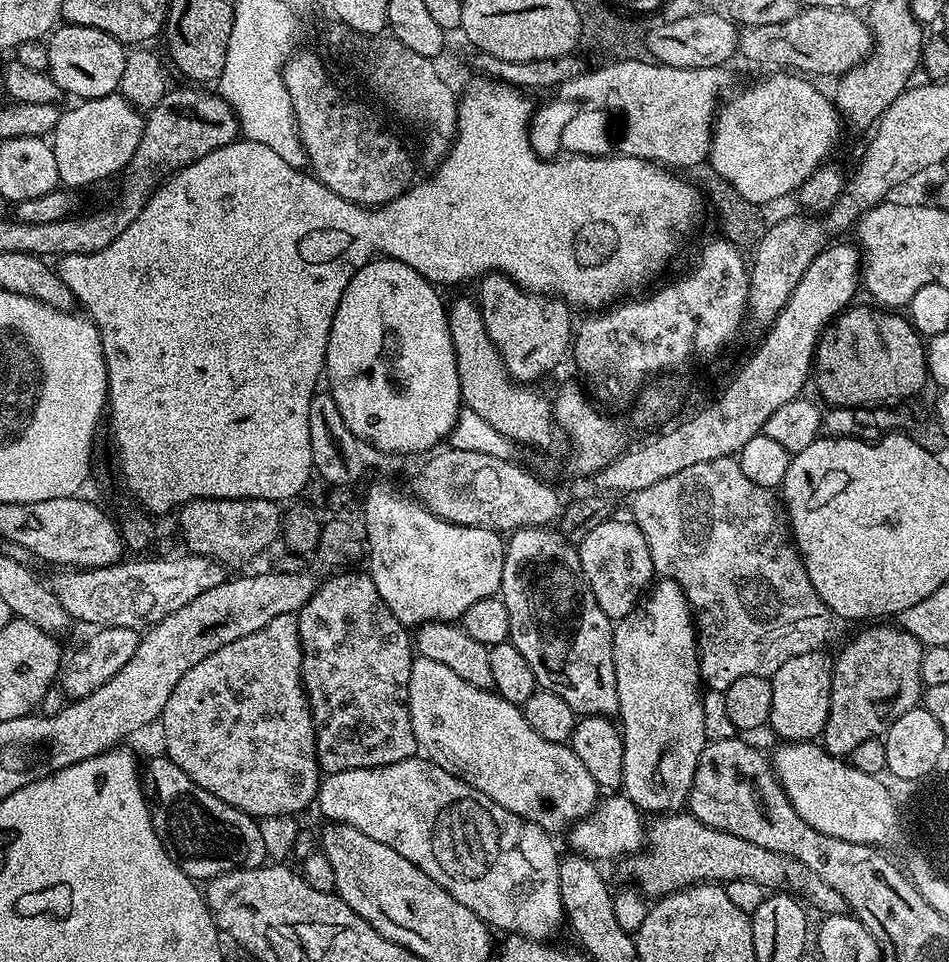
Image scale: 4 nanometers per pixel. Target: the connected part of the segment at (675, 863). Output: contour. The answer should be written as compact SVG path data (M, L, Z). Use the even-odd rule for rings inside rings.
M684 810L660 814L653 820L656 821L653 824L651 821L646 832L646 847L626 860L628 872L632 875L631 883L645 897L668 896L681 888L691 888L694 884L750 878L750 882L758 882L758 886L765 890L773 893L786 892L803 898L807 907L813 913L820 912L821 917L849 915L846 898L842 898L842 894L838 894L834 886L822 882L818 874L814 874L792 856L766 850L766 846L754 846L754 842L738 838L738 834L714 830L703 824L697 816Z

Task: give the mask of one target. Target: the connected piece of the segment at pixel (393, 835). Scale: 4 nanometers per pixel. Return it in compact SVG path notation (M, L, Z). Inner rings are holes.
M413 758L394 762L390 766L329 772L321 779L320 787L316 789L314 804L317 809L320 807L320 812L325 816L323 818L325 821L349 824L354 826L354 830L362 830L362 834L374 838L374 842L382 842L382 846L390 846L394 850L398 850L398 854L402 854L402 858L414 862L414 866L418 866L418 870L426 873L435 884L442 886L454 898L458 898L458 902L462 902L462 906L466 906L466 910L474 910L474 914L478 914L478 918L485 924L493 929L501 928L501 933L528 936L532 940L547 941L559 930L560 924L562 928L565 923L566 917L560 897L560 887L558 886L561 857L556 856L556 844L552 841L555 839L534 822L523 820L518 814L510 814L510 810L498 806L498 802L486 798L486 794L474 790L474 786L462 782L454 774L446 774L446 770L442 770L442 766L438 766L433 760Z

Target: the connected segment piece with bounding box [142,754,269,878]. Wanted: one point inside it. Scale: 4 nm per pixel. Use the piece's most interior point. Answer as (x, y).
(204, 836)

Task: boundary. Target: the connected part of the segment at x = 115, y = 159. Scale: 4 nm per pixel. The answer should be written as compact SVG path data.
M119 94L80 100L73 108L64 108L57 120L56 128L50 133L50 143L54 150L54 162L58 162L58 178L68 190L81 190L87 184L96 184L99 180L108 180L112 175L123 173L127 164L134 157L142 138L145 117Z

